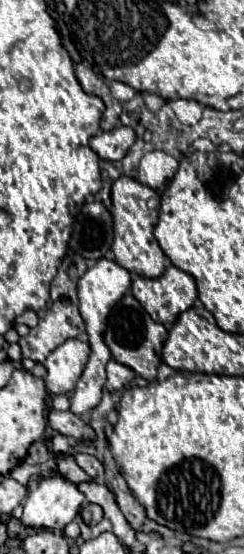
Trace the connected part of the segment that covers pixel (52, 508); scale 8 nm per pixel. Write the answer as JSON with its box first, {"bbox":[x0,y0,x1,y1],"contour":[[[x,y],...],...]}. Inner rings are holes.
{"bbox":[21,476,83,532],"contour":[[[51,476],[31,488],[21,514],[21,524],[29,528],[45,528],[61,532],[69,524],[83,502],[83,494],[63,476]]]}

